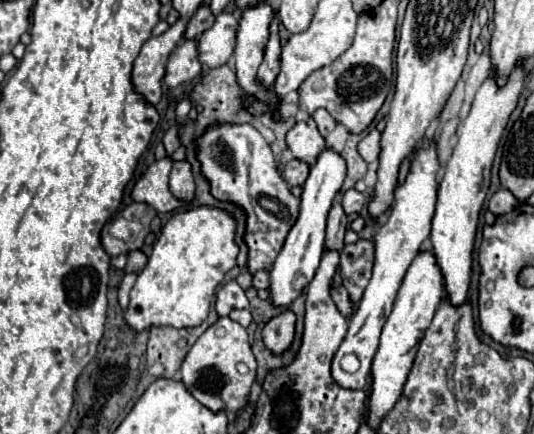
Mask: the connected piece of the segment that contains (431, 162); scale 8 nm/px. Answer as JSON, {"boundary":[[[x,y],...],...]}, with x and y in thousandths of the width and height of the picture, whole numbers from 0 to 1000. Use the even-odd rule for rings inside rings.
{"boundary":[[[803,325],[803,339],[777,348],[777,362],[770,371],[770,389],[766,389],[758,422],[740,431],[740,463],[736,463],[728,505],[702,537],[699,638],[695,638],[695,647],[680,675],[680,689],[672,694],[672,703],[654,740],[654,763],[650,763],[635,809],[624,823],[624,846],[620,846],[624,873],[646,896],[684,896],[684,869],[691,864],[699,818],[710,795],[710,772],[713,772],[713,758],[732,721],[747,657],[758,638],[762,615],[785,583],[788,560],[803,546],[803,532],[807,532],[807,505],[811,505],[811,486],[815,486],[815,454],[818,454],[818,426],[822,426],[818,394],[822,394],[822,362],[818,362],[818,343],[815,343],[815,325]],[[650,813],[661,813],[672,823],[676,846],[669,859],[646,859],[635,846],[639,823]]]}

